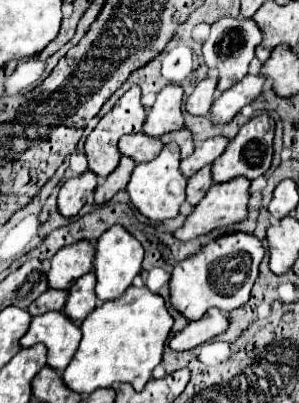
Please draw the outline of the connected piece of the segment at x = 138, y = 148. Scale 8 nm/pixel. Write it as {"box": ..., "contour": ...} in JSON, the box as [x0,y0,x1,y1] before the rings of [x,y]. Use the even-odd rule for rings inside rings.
{"box":[118,133,162,163],"contour":[[[136,133],[134,137],[122,137],[118,141],[118,151],[120,155],[130,157],[134,163],[146,163],[152,161],[160,151],[162,143],[156,137],[146,137],[144,133]]]}

